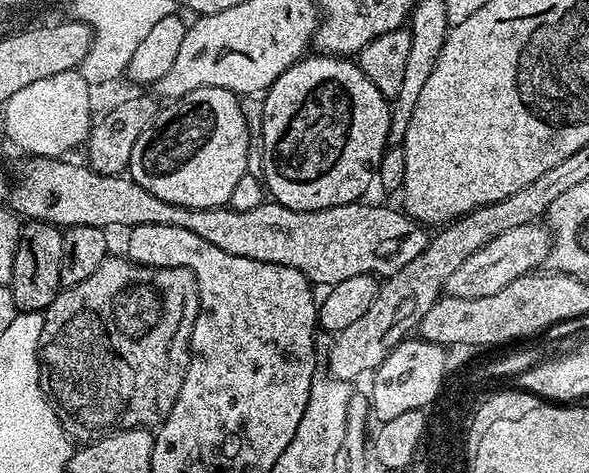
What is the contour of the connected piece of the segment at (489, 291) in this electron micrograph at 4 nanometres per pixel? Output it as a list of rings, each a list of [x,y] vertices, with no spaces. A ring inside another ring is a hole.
[[[544,224],[511,227],[511,231],[503,231],[503,235],[491,239],[487,247],[479,247],[475,255],[470,255],[460,267],[455,267],[455,272],[445,280],[445,293],[459,299],[480,299],[494,295],[512,280],[540,270],[549,260],[550,244],[551,234]]]

